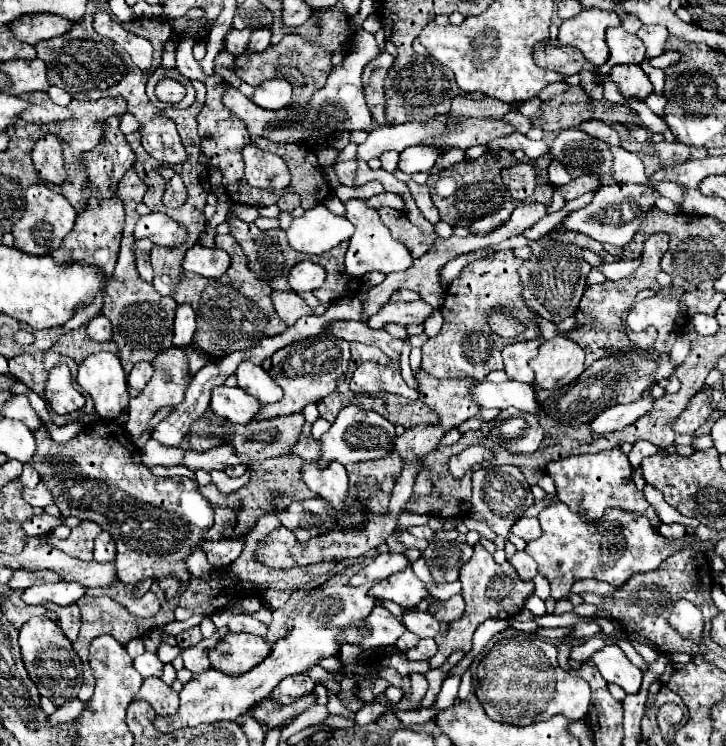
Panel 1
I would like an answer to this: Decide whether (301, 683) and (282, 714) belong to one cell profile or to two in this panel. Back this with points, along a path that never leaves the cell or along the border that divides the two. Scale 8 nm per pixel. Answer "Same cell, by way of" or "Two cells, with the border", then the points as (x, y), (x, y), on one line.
Two cells, with the border (271, 697), (271, 699), (276, 700), (277, 705), (290, 705), (292, 702), (295, 702), (298, 698), (308, 695), (310, 692), (314, 691)

